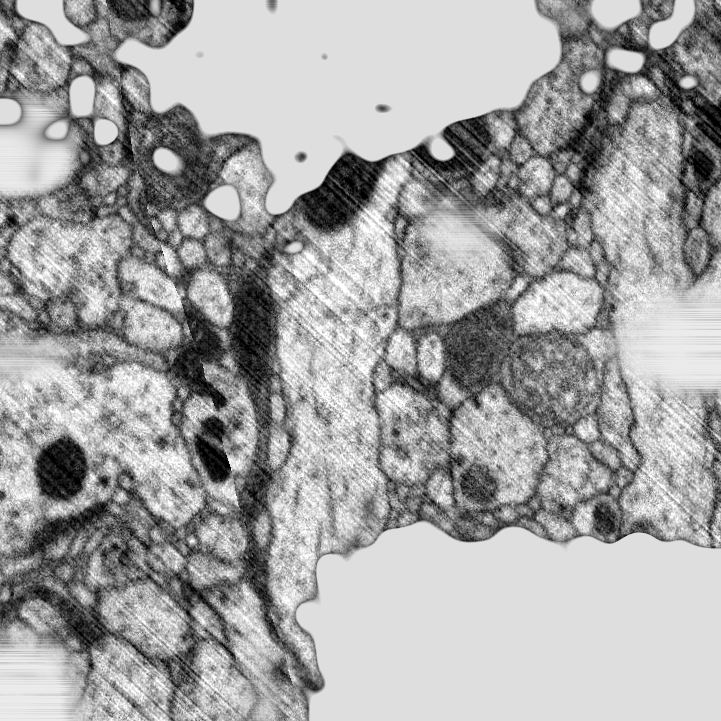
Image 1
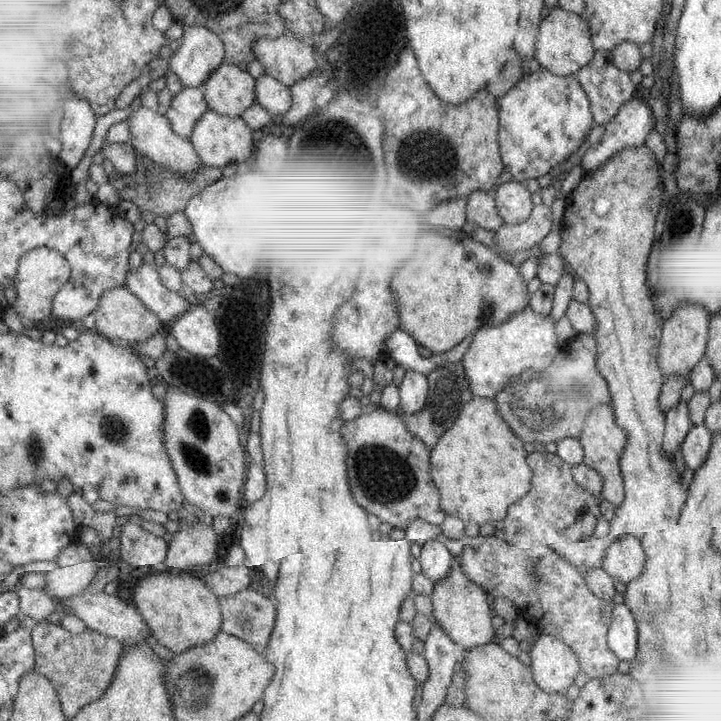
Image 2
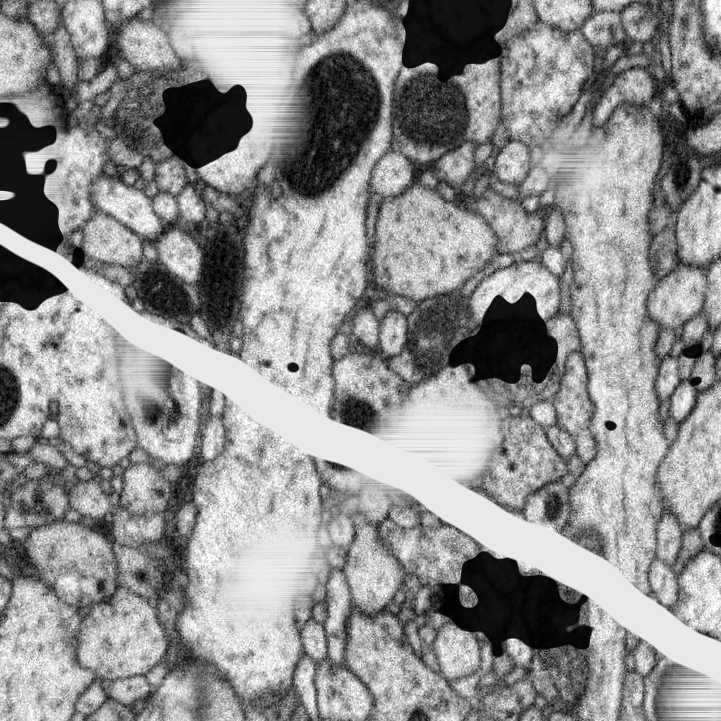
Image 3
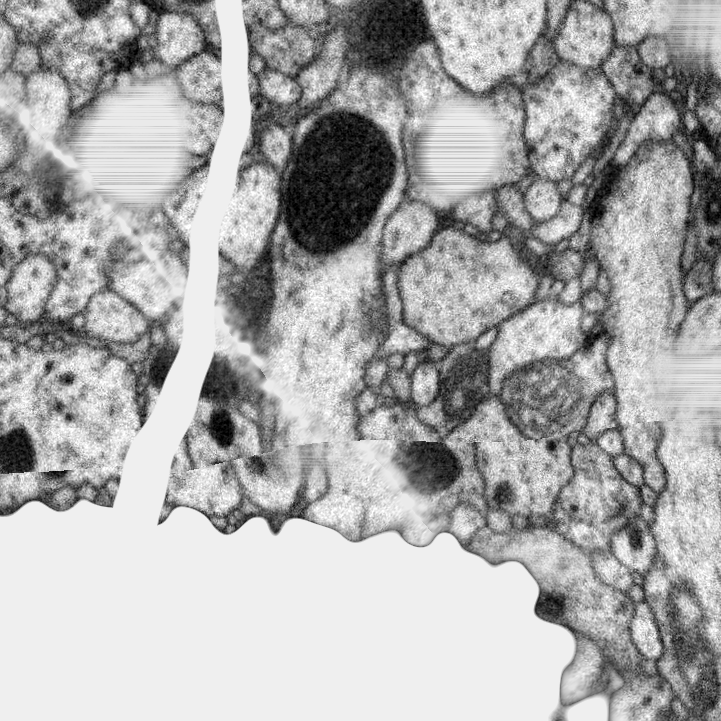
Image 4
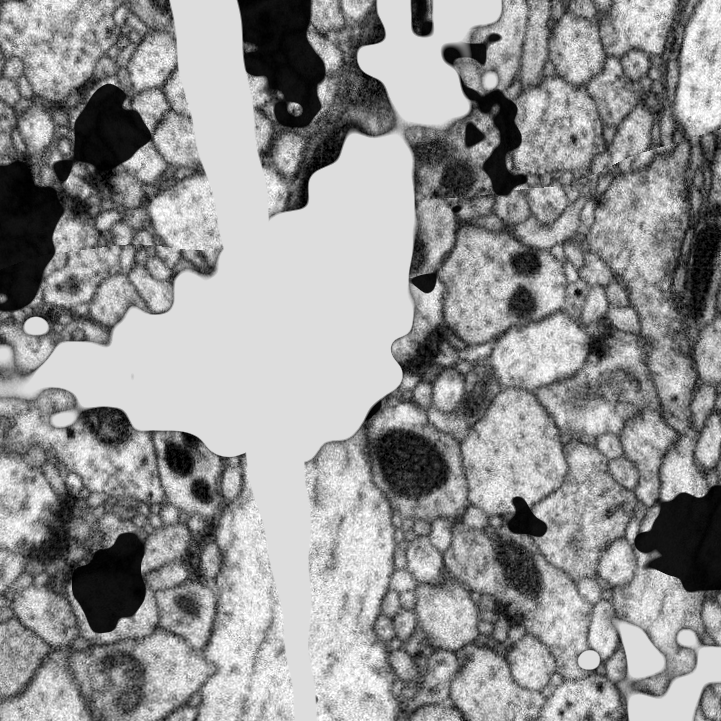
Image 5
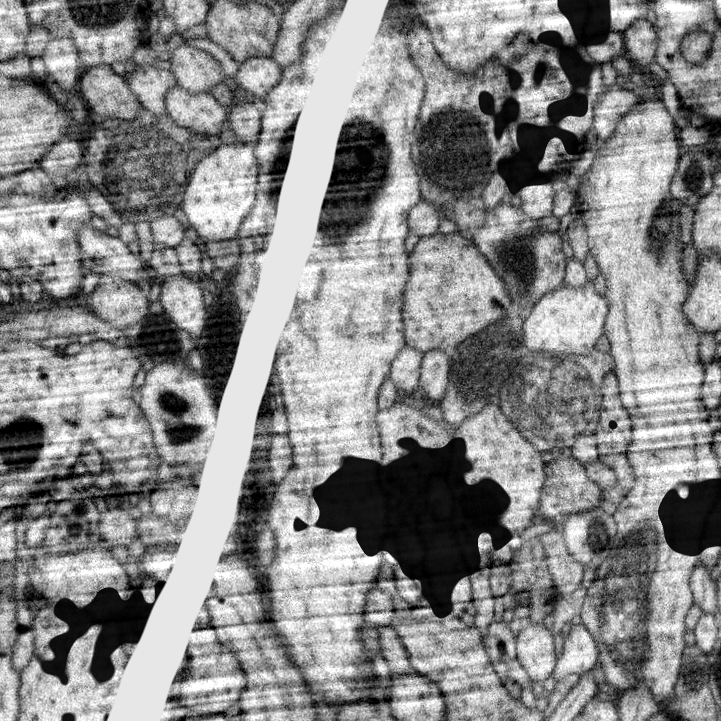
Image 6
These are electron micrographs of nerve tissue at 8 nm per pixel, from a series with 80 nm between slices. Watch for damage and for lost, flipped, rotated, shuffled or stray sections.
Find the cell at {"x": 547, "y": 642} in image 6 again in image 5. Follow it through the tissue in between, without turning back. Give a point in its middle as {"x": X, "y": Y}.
{"x": 532, "y": 664}

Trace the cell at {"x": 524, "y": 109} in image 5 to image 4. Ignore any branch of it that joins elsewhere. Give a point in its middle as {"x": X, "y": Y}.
{"x": 567, "y": 113}

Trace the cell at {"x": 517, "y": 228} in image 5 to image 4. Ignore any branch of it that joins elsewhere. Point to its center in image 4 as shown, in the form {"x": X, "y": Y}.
{"x": 566, "y": 222}

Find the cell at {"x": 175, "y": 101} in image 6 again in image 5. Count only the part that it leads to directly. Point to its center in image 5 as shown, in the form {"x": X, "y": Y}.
{"x": 183, "y": 141}

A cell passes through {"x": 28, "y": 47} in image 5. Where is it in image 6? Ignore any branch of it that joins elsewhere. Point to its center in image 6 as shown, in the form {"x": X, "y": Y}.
{"x": 101, "y": 3}

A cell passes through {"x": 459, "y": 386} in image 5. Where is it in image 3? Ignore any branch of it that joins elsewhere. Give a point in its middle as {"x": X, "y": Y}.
{"x": 393, "y": 326}

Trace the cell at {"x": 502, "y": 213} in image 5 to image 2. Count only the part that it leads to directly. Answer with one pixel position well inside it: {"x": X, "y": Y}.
{"x": 481, "y": 208}

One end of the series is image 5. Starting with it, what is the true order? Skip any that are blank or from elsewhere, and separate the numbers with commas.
5, 2, 4, 3, 1, 6

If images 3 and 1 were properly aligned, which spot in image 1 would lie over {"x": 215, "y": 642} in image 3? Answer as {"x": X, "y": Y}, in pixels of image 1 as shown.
{"x": 295, "y": 656}

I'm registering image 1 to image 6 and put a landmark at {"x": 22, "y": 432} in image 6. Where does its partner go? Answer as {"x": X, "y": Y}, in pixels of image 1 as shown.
{"x": 62, "y": 458}

